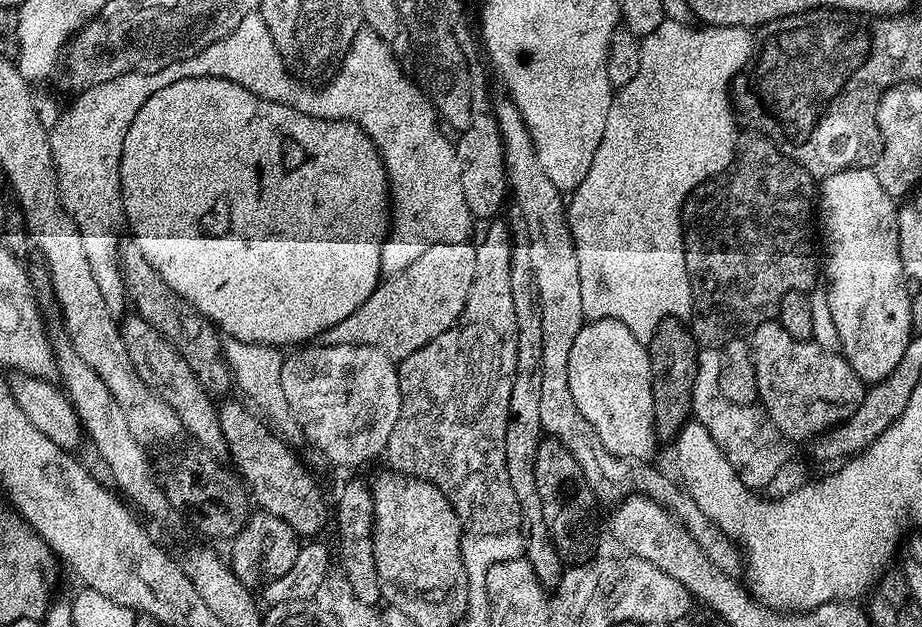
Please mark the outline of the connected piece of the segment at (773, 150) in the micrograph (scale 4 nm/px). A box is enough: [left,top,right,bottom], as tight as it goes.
[682,134,818,349]

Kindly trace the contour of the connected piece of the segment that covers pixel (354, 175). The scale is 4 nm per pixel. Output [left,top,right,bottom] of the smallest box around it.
[120,76,390,350]

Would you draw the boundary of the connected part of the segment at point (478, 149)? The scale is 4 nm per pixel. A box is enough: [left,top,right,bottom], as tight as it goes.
[455,111,509,222]

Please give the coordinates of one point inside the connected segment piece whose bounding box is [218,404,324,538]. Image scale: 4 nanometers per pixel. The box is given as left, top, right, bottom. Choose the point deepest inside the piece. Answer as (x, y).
(277, 483)

